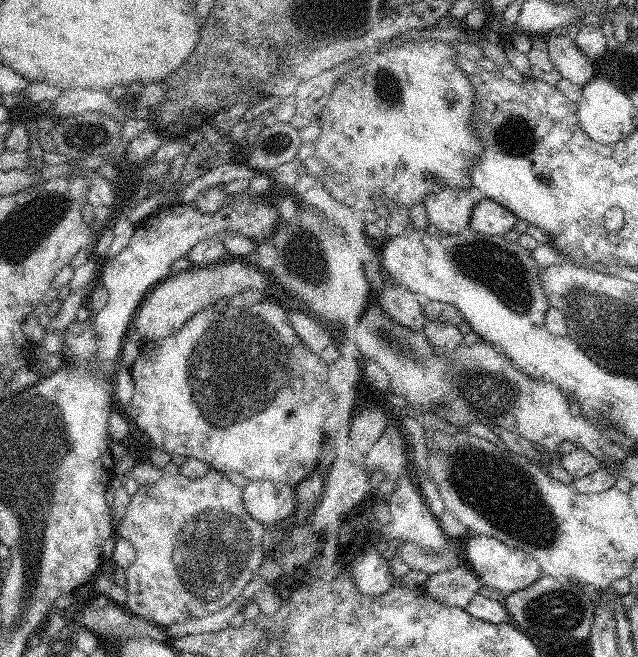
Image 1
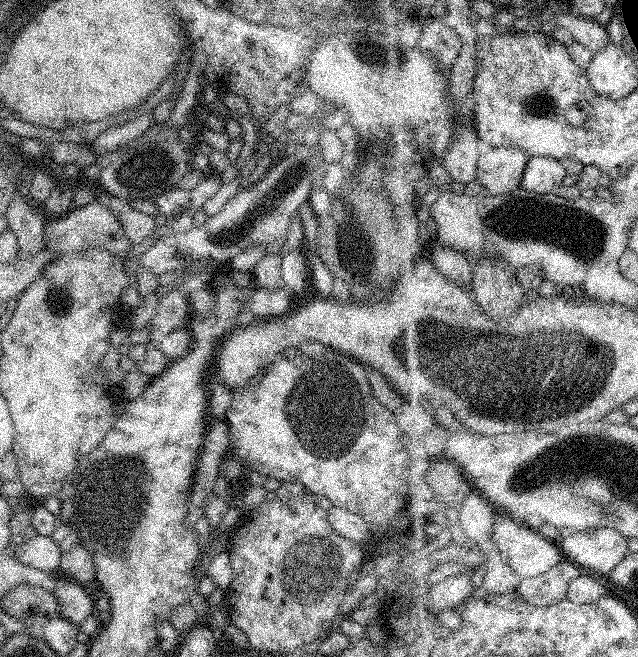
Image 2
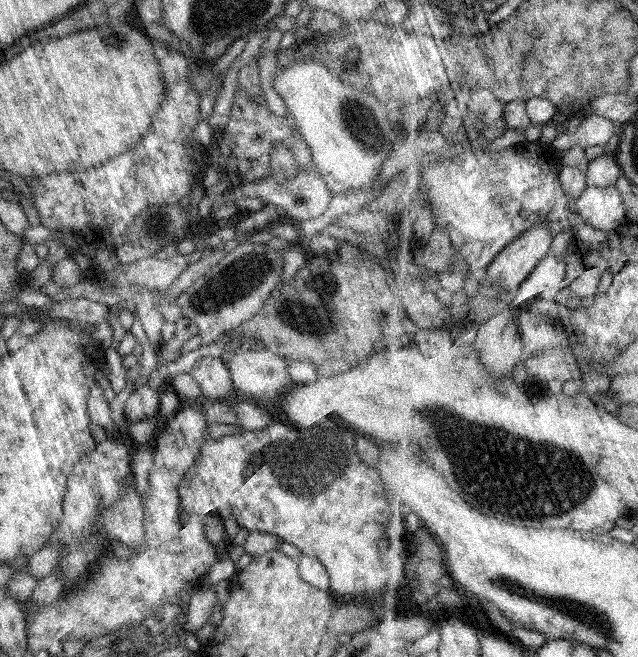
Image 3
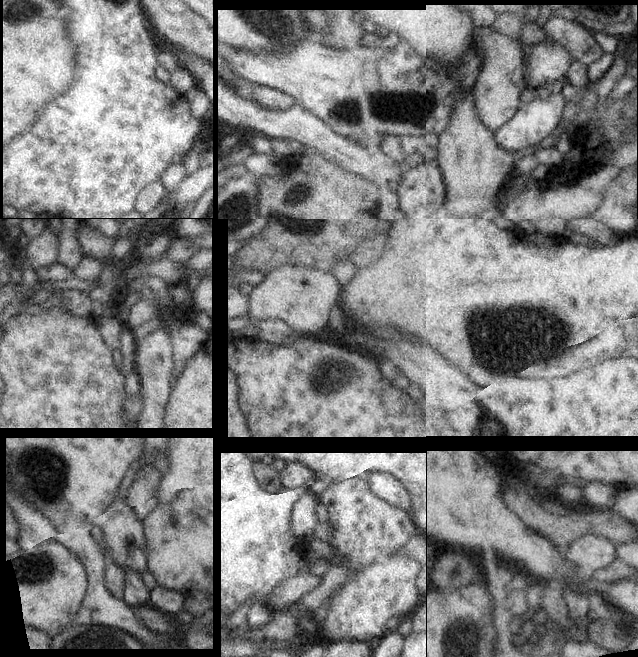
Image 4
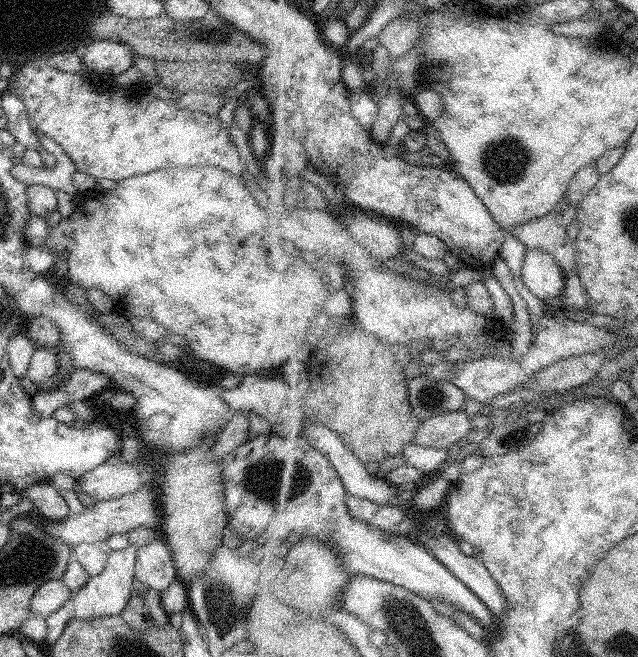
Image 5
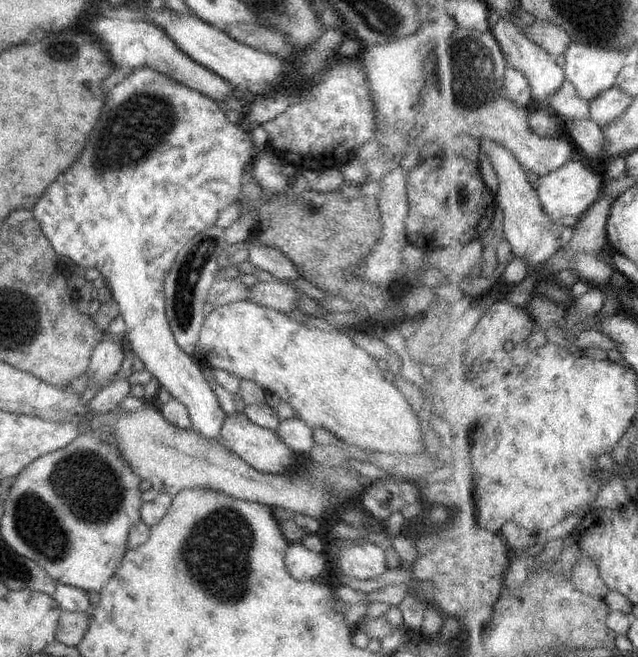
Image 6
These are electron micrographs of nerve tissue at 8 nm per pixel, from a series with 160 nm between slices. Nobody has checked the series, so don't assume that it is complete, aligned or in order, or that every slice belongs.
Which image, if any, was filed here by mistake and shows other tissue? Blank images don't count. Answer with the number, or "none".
none

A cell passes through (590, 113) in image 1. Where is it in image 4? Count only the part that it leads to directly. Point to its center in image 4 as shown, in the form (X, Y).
(547, 64)

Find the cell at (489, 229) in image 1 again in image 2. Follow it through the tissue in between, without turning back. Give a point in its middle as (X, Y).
(543, 173)

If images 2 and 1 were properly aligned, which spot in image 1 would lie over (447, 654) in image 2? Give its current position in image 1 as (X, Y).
(341, 647)

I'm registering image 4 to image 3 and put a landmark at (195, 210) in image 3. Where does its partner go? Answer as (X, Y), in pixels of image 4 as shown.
(169, 148)

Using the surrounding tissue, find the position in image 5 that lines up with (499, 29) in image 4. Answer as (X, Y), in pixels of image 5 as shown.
(126, 533)

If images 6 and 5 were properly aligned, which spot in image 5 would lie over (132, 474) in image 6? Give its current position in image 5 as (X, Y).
(602, 231)

